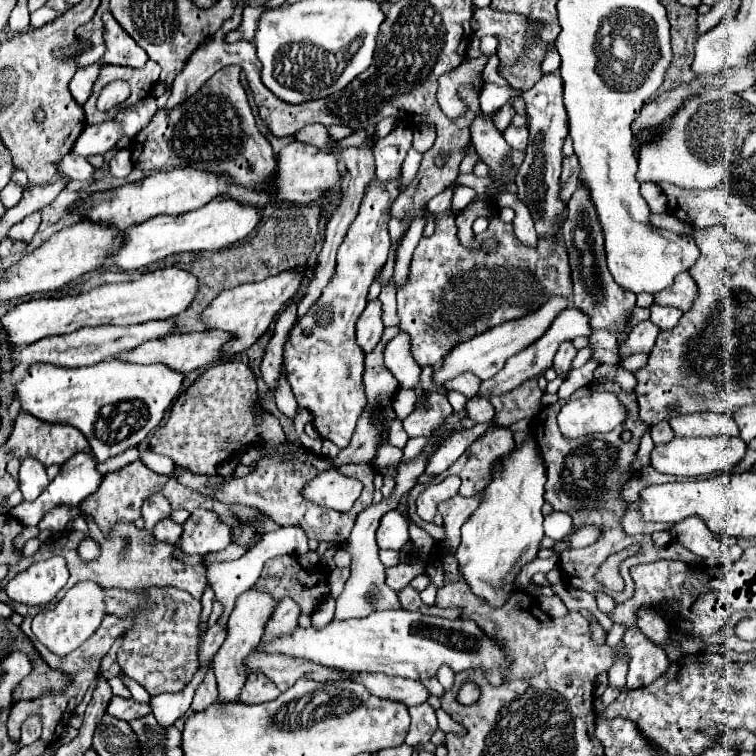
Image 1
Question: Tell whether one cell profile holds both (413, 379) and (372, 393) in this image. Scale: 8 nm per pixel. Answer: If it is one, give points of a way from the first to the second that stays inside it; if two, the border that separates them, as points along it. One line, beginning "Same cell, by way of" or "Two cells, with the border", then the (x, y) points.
Two cells, with the border (400, 332), (394, 339), (391, 339), (391, 341), (387, 343), (387, 346), (384, 350), (385, 367), (387, 367), (387, 369), (397, 378), (400, 388)

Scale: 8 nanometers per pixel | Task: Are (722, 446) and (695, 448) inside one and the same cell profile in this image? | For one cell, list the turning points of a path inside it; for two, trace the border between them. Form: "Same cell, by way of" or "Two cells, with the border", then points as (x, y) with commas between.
Same cell, by way of (708, 446)

